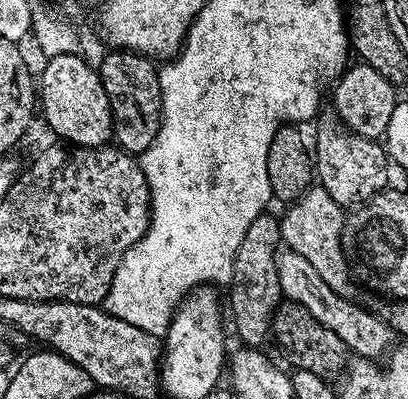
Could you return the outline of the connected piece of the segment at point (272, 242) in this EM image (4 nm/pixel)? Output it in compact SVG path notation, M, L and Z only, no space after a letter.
M263 213L250 225L245 239L235 253L234 275L227 293L236 333L248 347L264 347L270 341L272 316L281 304L283 293L278 283L276 254L280 240L280 223L277 216Z

